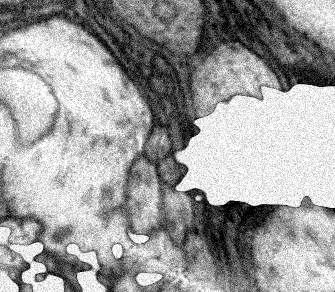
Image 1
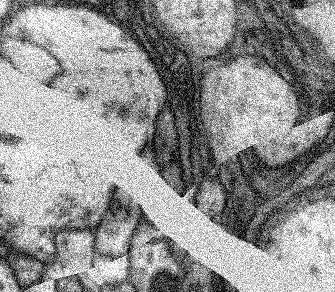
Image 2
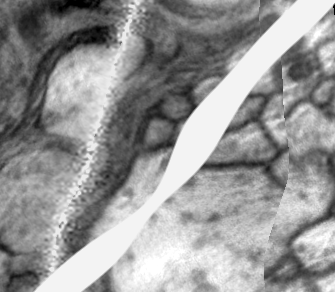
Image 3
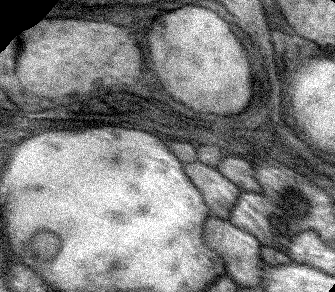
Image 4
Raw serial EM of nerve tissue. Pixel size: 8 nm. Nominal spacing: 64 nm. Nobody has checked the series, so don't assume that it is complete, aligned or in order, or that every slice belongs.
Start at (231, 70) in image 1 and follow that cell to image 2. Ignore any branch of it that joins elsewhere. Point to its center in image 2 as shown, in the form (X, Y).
(247, 113)

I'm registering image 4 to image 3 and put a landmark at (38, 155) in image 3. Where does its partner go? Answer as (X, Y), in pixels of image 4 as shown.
(124, 44)

